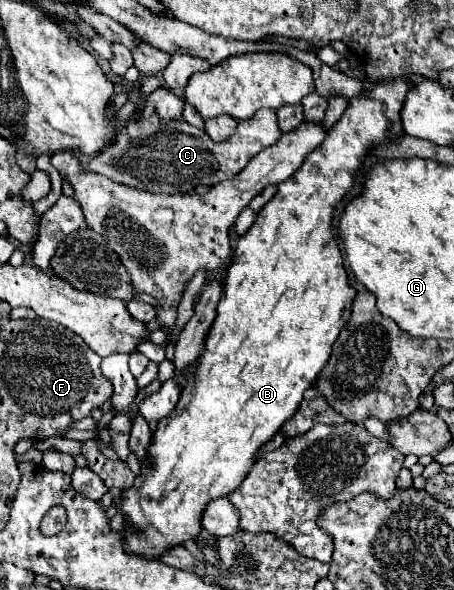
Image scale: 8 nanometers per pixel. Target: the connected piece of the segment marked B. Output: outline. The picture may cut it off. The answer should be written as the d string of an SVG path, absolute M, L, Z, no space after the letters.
M398 78L398 80L380 82L380 84L370 84L364 96L352 98L348 108L346 108L346 112L342 114L342 118L334 124L332 130L328 130L326 140L316 150L312 150L306 156L304 164L296 170L296 174L292 178L288 178L282 184L278 184L276 196L256 214L256 222L252 224L252 228L238 240L238 246L234 250L234 262L232 262L232 266L226 272L224 292L222 292L222 298L220 298L218 308L216 308L218 316L216 316L216 320L214 320L214 324L212 324L212 328L210 328L210 332L208 332L208 336L204 340L204 350L202 350L200 358L192 366L188 366L188 374L190 376L188 376L188 382L186 382L184 390L180 390L180 400L178 400L176 408L172 410L170 416L166 416L166 418L162 418L158 422L158 428L152 434L150 454L146 458L148 462L142 464L142 472L136 476L134 486L122 490L120 508L124 510L124 516L126 516L126 524L122 528L124 552L142 556L146 560L160 560L160 554L164 554L164 550L172 550L172 546L178 546L178 544L182 546L186 540L196 540L200 530L202 530L202 514L204 514L208 502L214 500L214 498L224 498L224 496L228 498L244 482L244 478L248 476L248 470L252 470L252 466L258 460L260 448L266 446L278 434L280 426L288 418L292 418L292 414L296 412L296 406L300 406L300 398L304 396L304 390L308 390L308 386L314 384L318 372L328 362L332 344L336 342L342 326L348 322L350 312L352 312L352 300L356 296L356 290L350 288L346 270L342 266L342 254L340 254L338 240L336 240L334 230L332 230L332 212L334 212L334 206L342 200L342 196L352 186L354 174L356 174L362 158L366 156L368 148L372 144L378 144L378 142L386 140L386 138L392 138L392 136L396 138L396 136L400 136L404 132L402 130L402 122L400 122L400 108L402 108L402 102L406 98L406 92L408 92L408 80L406 78Z

